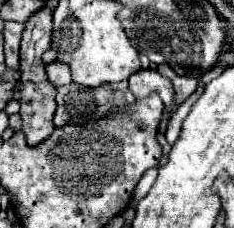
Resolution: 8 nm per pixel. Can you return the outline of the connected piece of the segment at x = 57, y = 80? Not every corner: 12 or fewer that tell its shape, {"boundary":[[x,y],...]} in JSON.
{"boundary":[[64,63],[46,65],[46,75],[54,87],[72,83]]}

